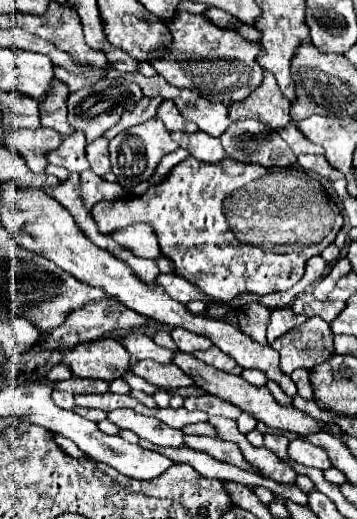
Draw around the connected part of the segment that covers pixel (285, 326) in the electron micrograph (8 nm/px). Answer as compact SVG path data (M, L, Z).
M289 307L273 309L273 313L271 313L271 323L269 323L269 327L267 327L267 343L273 343L279 335L283 335L283 333L287 333L289 329L301 325L303 321L307 321L307 317L293 313Z

